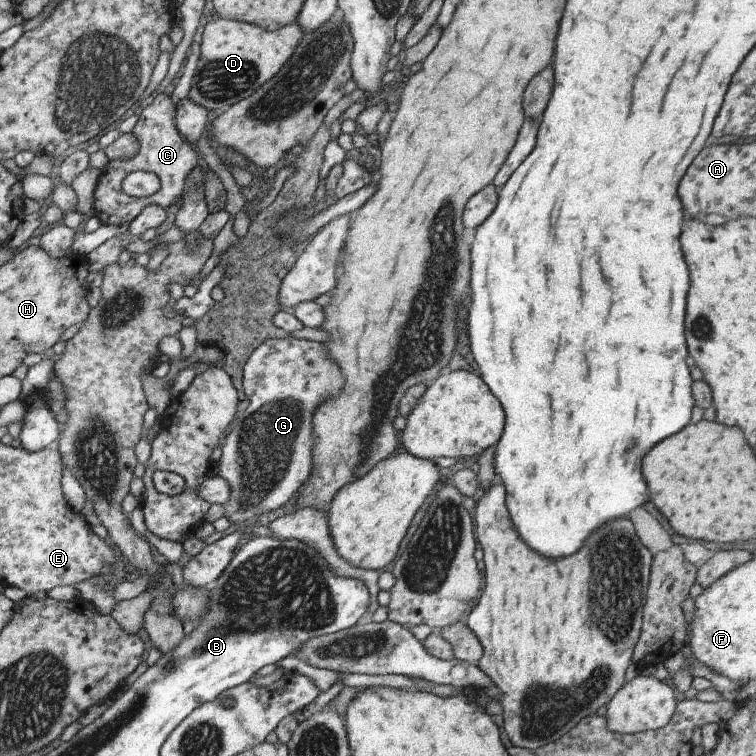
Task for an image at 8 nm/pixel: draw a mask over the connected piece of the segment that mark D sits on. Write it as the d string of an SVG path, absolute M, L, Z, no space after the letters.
M216 17L210 21L203 33L200 45L201 56L191 82L189 98L207 110L224 112L234 103L252 96L267 80L292 58L303 30L294 21L275 31L259 26Z

